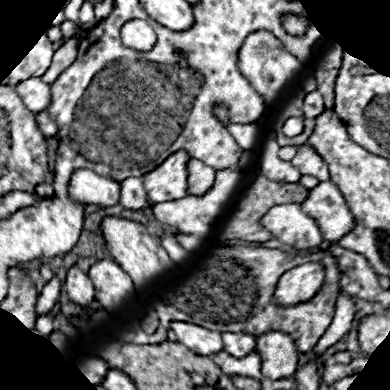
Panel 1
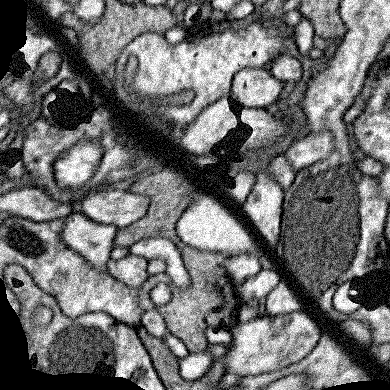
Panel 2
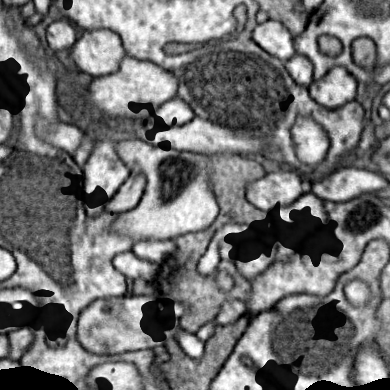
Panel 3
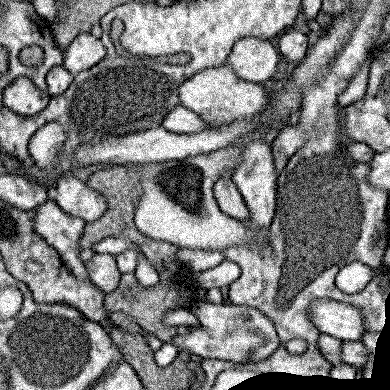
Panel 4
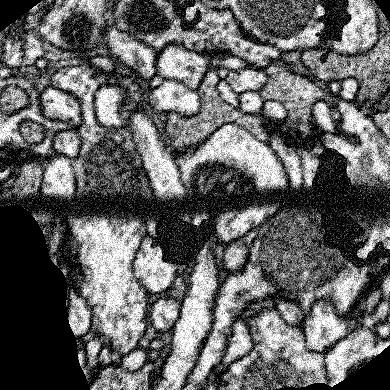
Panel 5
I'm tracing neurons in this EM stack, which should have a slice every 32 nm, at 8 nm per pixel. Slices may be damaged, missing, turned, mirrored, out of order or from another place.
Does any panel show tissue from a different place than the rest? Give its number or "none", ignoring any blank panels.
none

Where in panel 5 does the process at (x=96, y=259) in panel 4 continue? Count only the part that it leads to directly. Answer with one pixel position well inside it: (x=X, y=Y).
(x=239, y=80)

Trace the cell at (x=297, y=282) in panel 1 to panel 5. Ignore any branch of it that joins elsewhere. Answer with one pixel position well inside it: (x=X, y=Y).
(x=108, y=102)

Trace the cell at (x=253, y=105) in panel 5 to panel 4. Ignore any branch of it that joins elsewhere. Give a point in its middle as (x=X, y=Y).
(x=126, y=263)

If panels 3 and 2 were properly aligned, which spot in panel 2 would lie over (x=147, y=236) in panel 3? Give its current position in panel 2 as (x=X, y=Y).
(x=249, y=253)

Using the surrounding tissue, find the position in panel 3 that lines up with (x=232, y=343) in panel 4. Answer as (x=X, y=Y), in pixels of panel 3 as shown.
(x=123, y=335)

